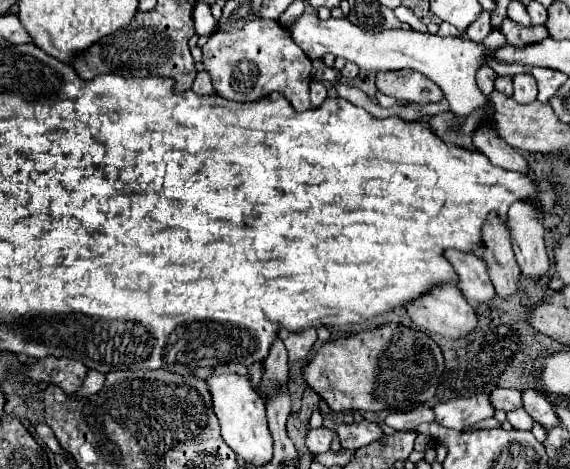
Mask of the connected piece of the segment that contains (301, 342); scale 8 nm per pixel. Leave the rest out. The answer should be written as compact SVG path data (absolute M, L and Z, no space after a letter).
M280 329L280 339L284 341L284 345L288 349L290 363L296 363L296 361L308 357L314 343L318 341L318 335L316 335L316 329L306 329L306 331L300 331L300 333Z

